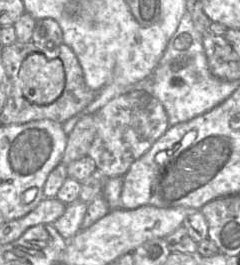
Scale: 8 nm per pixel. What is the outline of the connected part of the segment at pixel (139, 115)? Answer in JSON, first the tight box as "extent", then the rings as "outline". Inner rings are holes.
{"extent":[88,89,168,178],"outline":[[[148,89],[132,90],[111,99],[94,114],[96,134],[88,156],[107,178],[124,176],[132,163],[140,158],[153,143],[168,129],[168,116],[162,103]]]}

